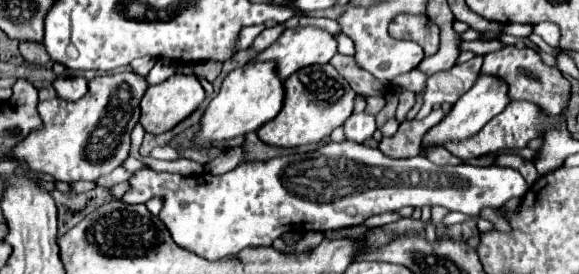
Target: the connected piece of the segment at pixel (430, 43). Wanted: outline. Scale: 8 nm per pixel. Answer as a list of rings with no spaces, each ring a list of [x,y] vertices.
[[[398,16],[390,24],[390,36],[402,40],[414,40],[424,48],[424,54],[432,54],[440,40],[438,26],[426,16]]]

